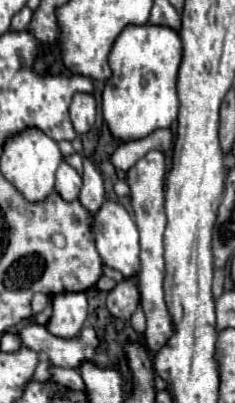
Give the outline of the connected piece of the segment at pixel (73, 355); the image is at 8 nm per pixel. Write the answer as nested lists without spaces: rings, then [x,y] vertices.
[[[33,323],[23,327],[19,337],[25,347],[45,353],[53,365],[67,367],[67,369],[79,369],[83,361],[93,361],[95,351],[99,347],[97,331],[89,325],[83,327],[75,337],[63,339],[49,333],[47,327]]]

